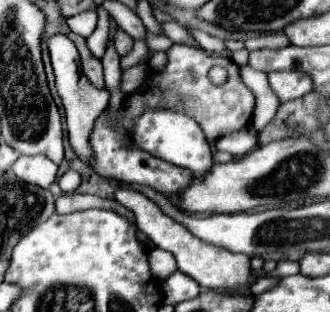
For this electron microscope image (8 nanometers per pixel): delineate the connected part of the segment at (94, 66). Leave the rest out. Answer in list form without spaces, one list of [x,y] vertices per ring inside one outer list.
[[[67,33],[67,37],[75,43],[75,47],[79,49],[79,55],[81,55],[81,69],[83,69],[83,75],[89,79],[89,83],[93,87],[103,87],[103,65],[99,59],[95,59],[89,49],[87,49],[87,43],[83,37],[75,35],[75,33]]]

